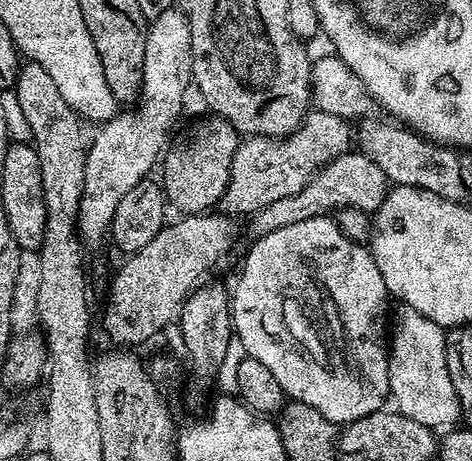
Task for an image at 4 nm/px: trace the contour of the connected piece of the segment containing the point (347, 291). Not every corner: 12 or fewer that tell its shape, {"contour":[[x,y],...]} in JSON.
{"contour":[[333,216],[261,234],[233,332],[345,427],[390,397],[388,294]]}

